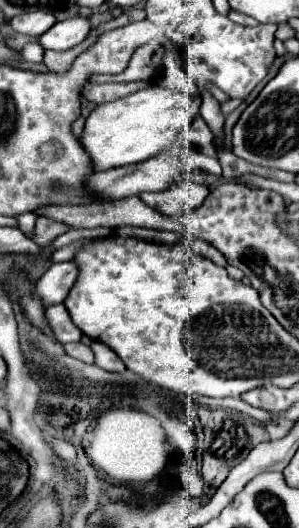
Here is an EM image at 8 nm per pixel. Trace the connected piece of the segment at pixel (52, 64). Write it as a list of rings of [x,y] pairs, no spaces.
[[[88,36],[82,44],[70,48],[70,50],[66,50],[66,52],[50,52],[50,50],[46,50],[46,52],[44,52],[44,64],[46,64],[46,68],[48,68],[50,72],[66,72],[66,70],[70,68],[70,64],[74,62],[74,58],[76,58],[78,54],[86,52],[88,48],[90,48],[90,36]]]

